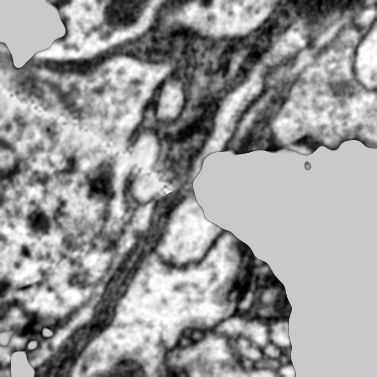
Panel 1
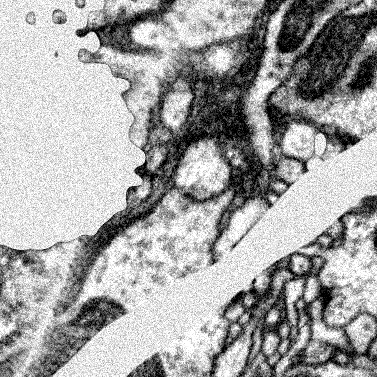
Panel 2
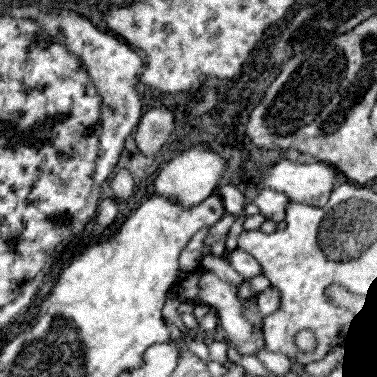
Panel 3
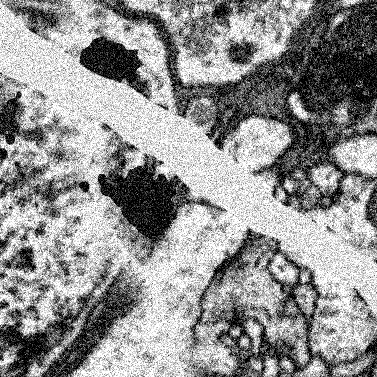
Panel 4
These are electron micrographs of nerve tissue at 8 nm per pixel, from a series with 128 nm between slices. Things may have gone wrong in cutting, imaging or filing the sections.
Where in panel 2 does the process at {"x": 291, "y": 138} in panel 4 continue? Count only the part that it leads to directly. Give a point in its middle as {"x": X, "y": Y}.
{"x": 200, "y": 172}

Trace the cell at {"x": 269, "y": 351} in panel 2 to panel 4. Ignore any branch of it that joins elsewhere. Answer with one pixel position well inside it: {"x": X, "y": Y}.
{"x": 272, "y": 363}

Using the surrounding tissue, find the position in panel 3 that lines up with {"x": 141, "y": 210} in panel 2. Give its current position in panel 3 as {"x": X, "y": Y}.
{"x": 109, "y": 226}

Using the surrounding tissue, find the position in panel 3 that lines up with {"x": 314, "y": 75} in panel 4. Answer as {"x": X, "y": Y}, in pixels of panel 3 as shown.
{"x": 278, "y": 98}

